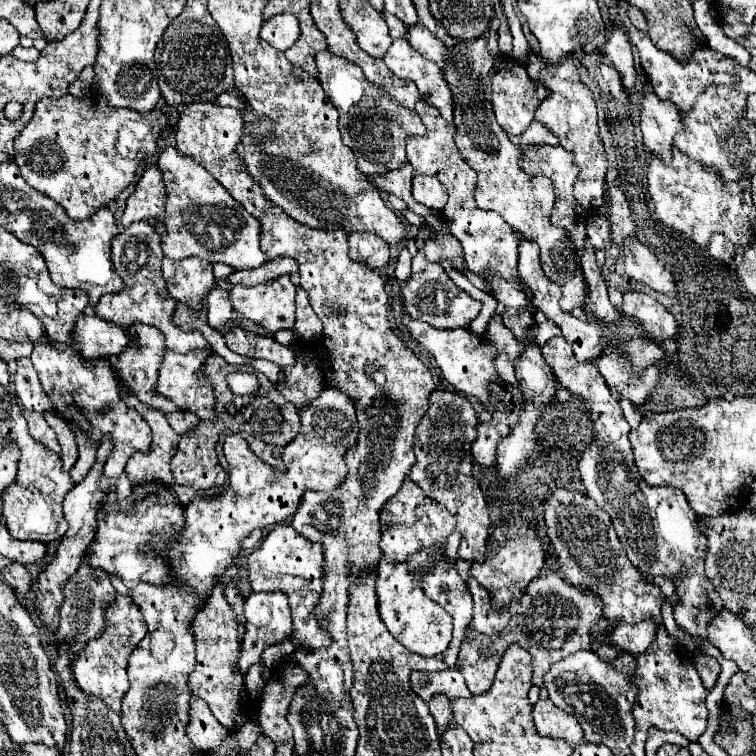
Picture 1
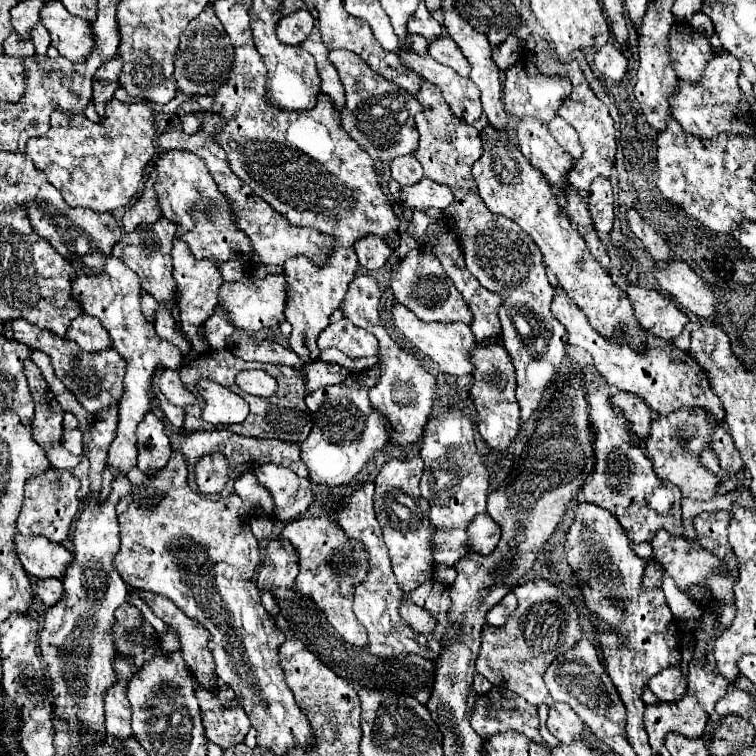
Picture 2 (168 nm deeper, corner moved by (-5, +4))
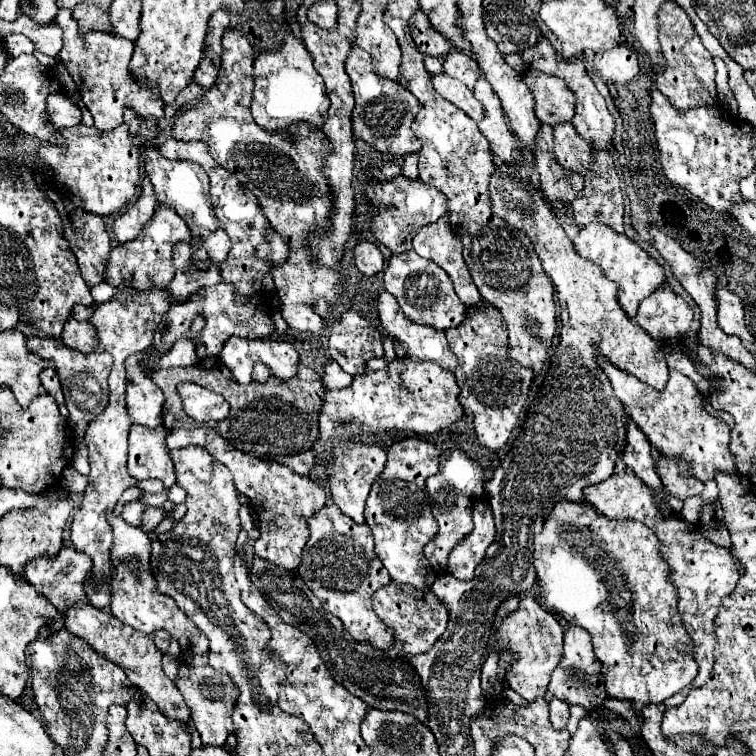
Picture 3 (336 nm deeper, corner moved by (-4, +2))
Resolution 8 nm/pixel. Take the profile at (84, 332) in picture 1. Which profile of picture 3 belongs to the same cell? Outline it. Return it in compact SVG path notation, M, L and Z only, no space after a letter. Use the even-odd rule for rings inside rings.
M69 316L65 328L63 328L63 334L61 334L61 340L69 346L69 348L75 348L83 354L91 354L95 352L97 348L97 340L95 340L95 330L89 322L79 322L75 320L73 316Z

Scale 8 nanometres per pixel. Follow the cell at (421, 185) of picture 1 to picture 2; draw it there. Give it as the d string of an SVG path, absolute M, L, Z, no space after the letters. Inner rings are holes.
M422 178L414 186L402 188L402 206L406 206L408 210L412 210L412 208L416 208L416 210L422 210L422 208L446 210L452 204L452 200L454 200L452 190L430 178Z

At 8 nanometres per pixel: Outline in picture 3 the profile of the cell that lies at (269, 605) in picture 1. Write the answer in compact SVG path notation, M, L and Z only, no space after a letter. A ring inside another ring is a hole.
M201 426L195 430L171 430L167 432L167 446L173 448L185 448L185 446L203 446L215 460L225 464L231 474L235 488L251 498L251 510L257 514L259 522L259 540L255 542L255 556L265 558L277 566L283 566L287 570L297 570L301 564L301 552L307 542L307 520L325 506L327 494L325 490L309 476L301 476L287 466L267 460L267 458L257 458L253 454L237 452L231 448L227 440L223 440L215 428L211 426Z

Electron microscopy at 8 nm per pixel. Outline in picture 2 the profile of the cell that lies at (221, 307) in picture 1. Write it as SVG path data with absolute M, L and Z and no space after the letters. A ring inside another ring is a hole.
M216 308L216 312L208 318L208 322L204 326L206 326L208 344L214 350L224 350L228 336L236 330L236 326L232 326L232 320L228 318L228 314L224 314L224 310L220 310L220 308Z

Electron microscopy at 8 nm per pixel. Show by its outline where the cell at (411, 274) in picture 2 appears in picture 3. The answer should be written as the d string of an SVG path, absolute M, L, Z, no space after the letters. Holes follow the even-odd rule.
M413 250L407 254L395 254L389 258L389 266L383 272L385 290L391 292L401 310L417 324L431 326L435 330L449 330L461 324L467 316L467 308L457 298L449 276L435 262L417 256Z

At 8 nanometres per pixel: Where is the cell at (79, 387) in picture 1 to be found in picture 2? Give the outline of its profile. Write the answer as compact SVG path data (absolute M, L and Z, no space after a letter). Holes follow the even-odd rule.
M148 412L144 420L140 422L138 430L138 446L140 446L140 470L152 472L154 468L162 468L168 464L168 458L172 456L168 436L164 434L162 422Z

